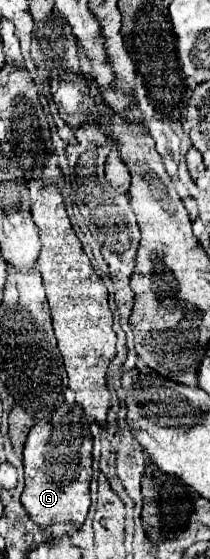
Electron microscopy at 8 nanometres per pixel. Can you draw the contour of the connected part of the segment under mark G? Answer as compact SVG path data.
M80 405L58 407L50 421L36 421L24 445L24 493L22 505L28 517L48 529L54 523L82 527L90 507L92 479L92 433L84 421Z

